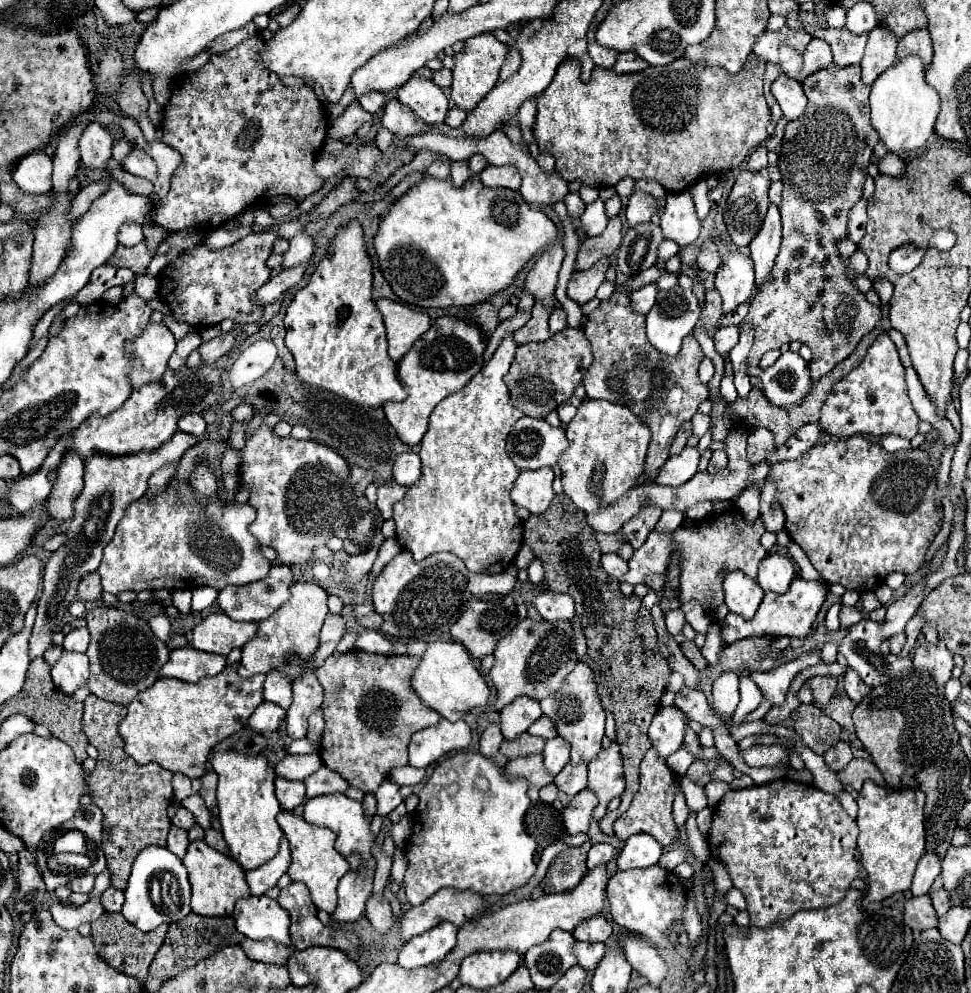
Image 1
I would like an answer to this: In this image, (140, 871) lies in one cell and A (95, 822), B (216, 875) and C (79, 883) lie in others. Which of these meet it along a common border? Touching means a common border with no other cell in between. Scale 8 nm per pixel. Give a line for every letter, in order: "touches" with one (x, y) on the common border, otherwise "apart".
A: apart
B: touches (189, 883)
C: apart

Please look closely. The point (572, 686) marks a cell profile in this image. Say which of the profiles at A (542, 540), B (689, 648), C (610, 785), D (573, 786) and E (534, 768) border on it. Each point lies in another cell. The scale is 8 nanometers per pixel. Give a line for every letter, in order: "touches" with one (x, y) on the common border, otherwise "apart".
A: touches (597, 692)
B: apart
C: touches (596, 756)
D: touches (578, 763)
E: apart

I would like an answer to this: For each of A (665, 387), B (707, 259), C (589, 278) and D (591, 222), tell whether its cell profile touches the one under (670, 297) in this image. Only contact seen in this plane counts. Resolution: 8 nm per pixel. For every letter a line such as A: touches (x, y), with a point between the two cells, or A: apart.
A: touches (657, 348)
B: apart
C: apart
D: apart

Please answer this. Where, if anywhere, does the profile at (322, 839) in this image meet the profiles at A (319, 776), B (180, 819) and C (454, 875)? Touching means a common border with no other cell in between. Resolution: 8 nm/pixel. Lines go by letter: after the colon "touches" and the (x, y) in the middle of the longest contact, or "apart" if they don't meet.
A: apart
B: apart
C: apart

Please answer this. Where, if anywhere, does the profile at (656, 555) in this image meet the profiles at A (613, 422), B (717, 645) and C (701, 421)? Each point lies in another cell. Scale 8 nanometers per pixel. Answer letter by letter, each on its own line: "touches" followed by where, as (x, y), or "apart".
A: apart
B: apart
C: apart

